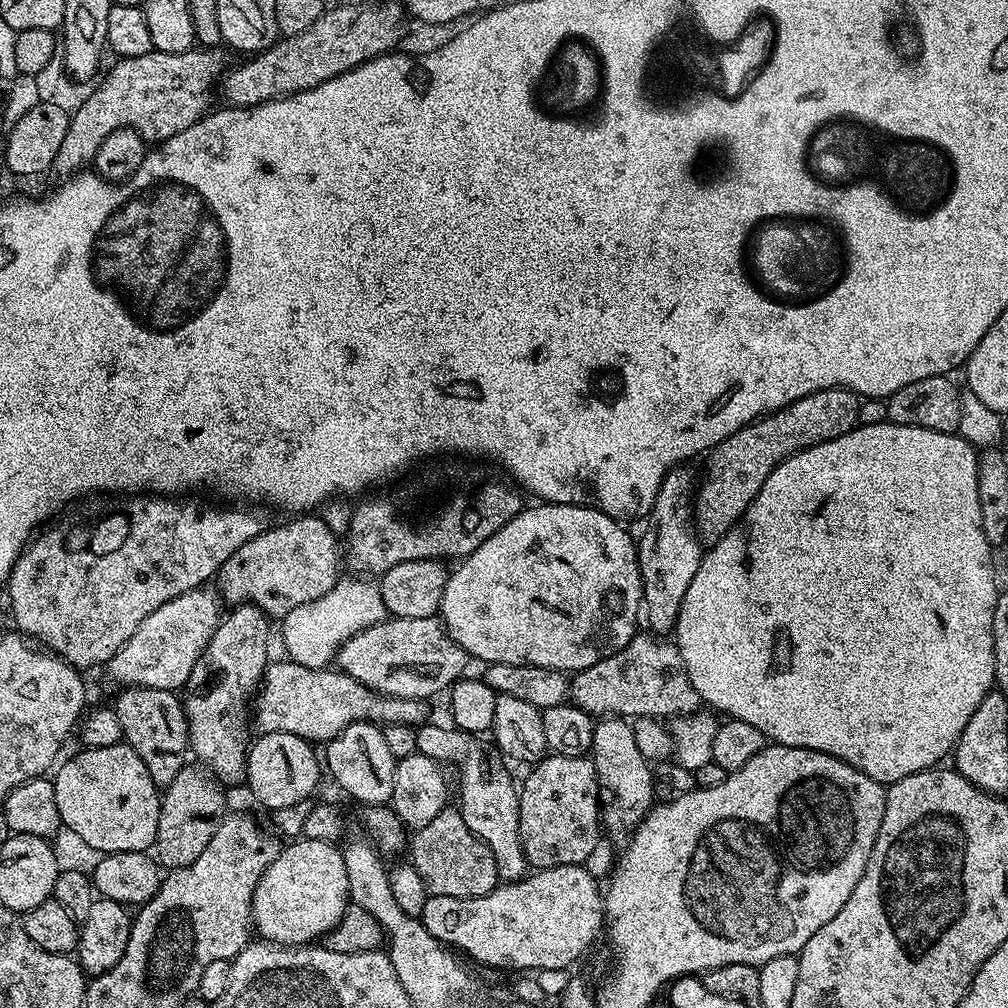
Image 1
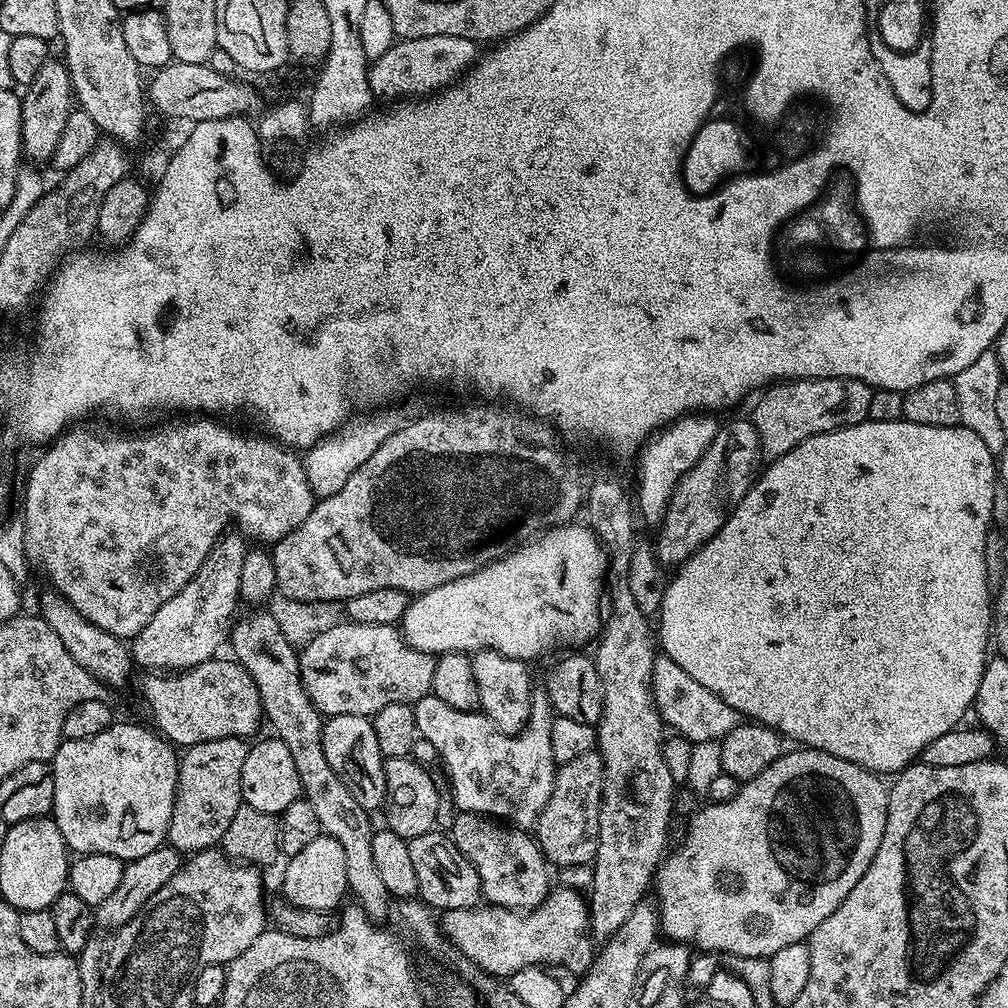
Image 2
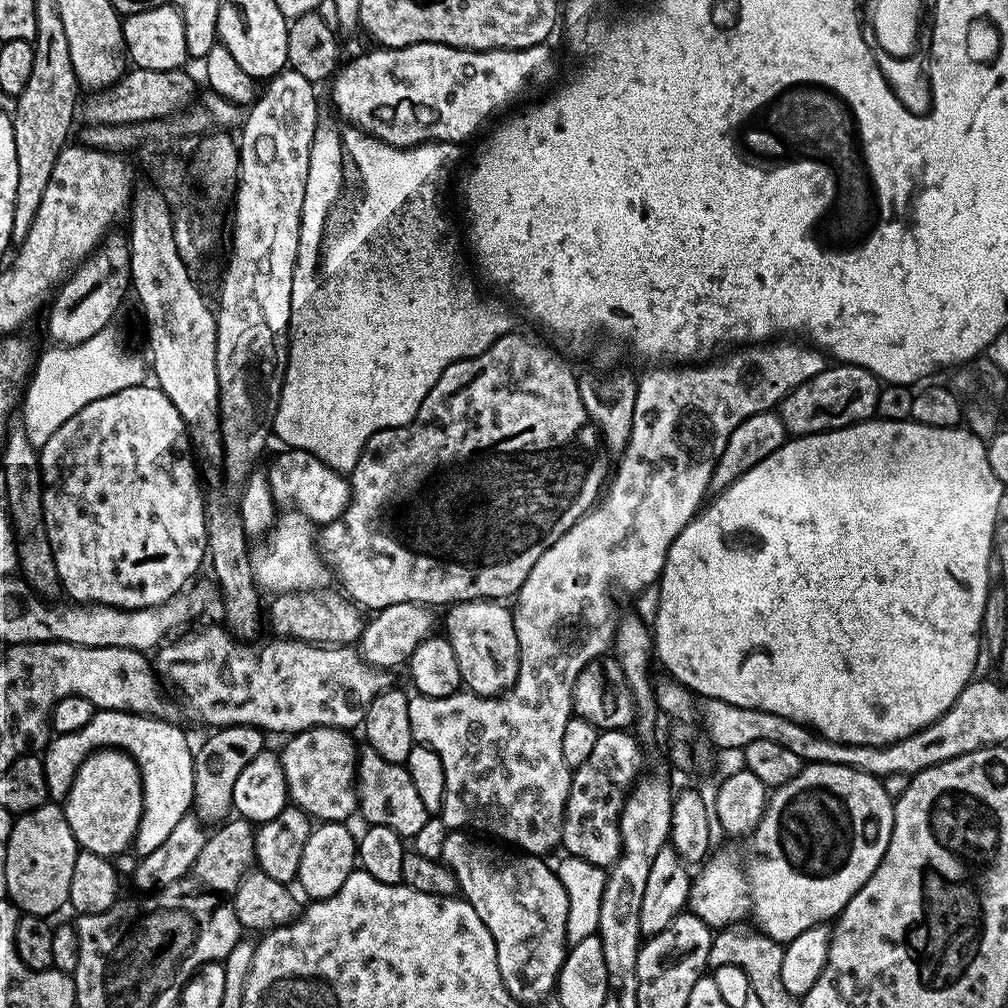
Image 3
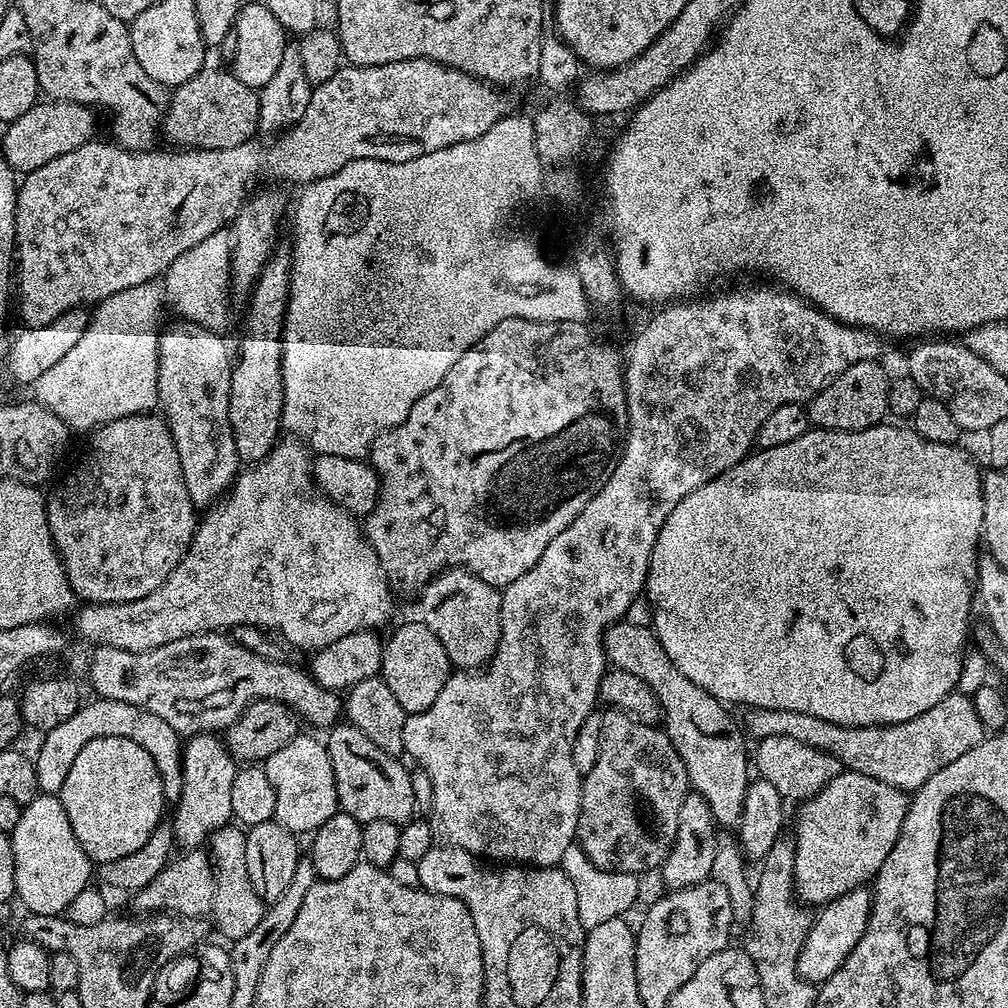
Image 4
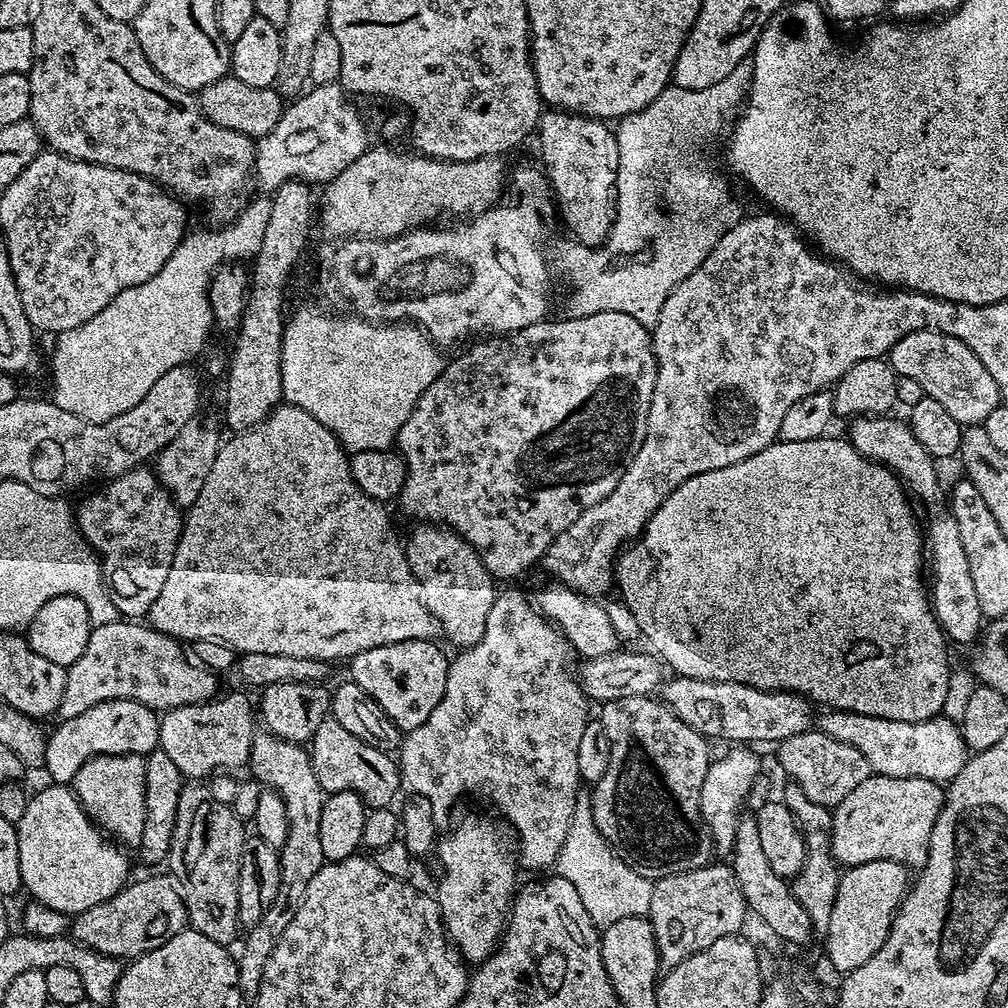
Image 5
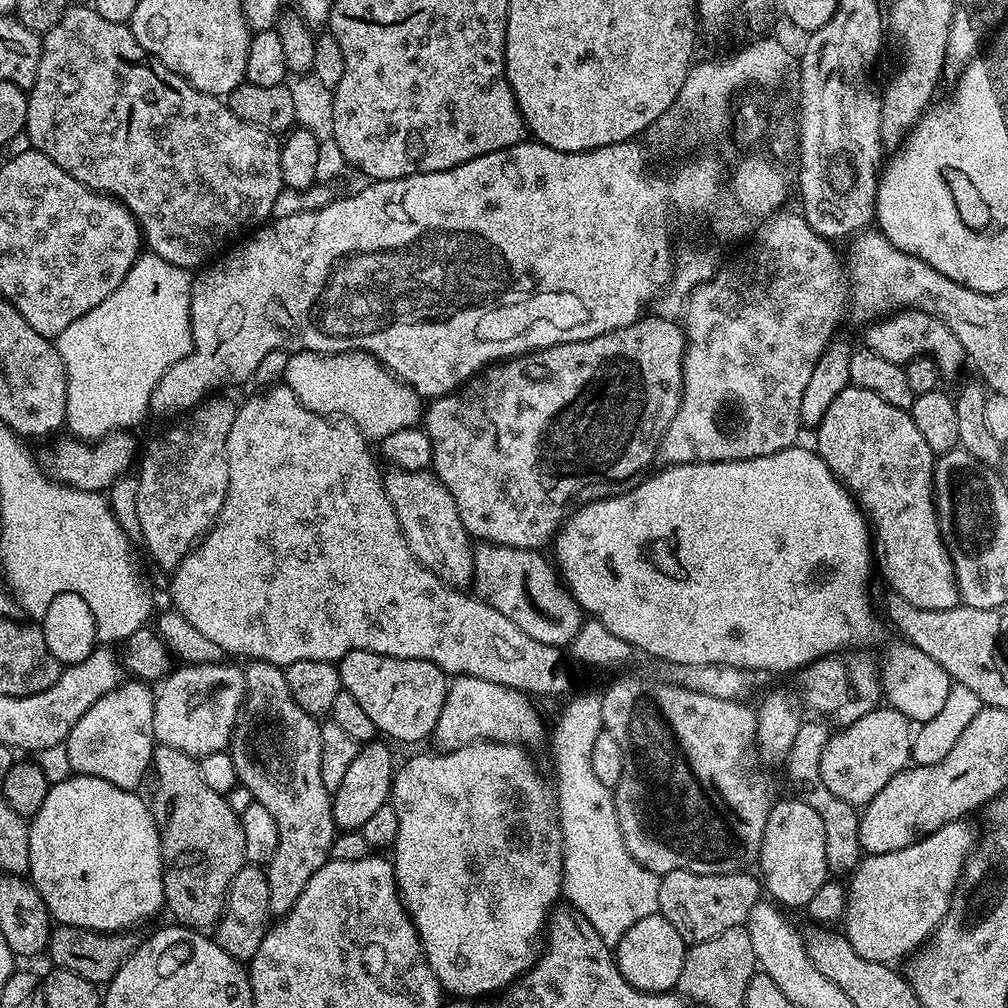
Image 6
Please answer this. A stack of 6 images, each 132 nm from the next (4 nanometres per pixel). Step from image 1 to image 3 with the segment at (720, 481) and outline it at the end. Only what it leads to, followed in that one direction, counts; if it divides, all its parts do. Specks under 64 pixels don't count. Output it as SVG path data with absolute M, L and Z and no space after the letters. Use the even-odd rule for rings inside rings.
M836 362L814 374L814 378L802 382L802 386L798 386L790 394L786 394L786 398L778 406L778 411L784 429L792 436L829 432L835 428L845 428L873 419L876 416L881 387L882 381L870 370Z

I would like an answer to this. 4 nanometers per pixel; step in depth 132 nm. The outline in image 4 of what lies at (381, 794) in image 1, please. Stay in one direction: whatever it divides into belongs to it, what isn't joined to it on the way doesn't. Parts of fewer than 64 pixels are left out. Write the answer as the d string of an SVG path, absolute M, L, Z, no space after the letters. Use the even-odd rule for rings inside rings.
M298 734L282 750L274 750L262 764L265 774L276 795L276 813L274 819L286 830L297 834L315 834L339 809L338 790L334 782L334 766L330 764L323 739L315 740L312 736Z

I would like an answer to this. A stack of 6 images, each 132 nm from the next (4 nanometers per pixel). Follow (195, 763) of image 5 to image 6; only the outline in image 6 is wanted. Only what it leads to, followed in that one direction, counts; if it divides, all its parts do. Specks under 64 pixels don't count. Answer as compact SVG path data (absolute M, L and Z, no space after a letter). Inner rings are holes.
M232 662L181 665L173 669L155 691L154 734L159 745L181 750L197 760L207 755L225 751L231 743L232 731L236 726L239 708L243 704L246 690L243 669Z

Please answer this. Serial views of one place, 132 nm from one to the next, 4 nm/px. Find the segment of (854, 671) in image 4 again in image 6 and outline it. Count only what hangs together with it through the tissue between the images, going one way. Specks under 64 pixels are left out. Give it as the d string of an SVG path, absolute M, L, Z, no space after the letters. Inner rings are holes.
M793 446L749 460L670 464L661 467L657 476L649 475L633 483L622 494L577 507L554 537L555 563L563 583L591 619L600 620L606 630L618 634L622 642L630 642L633 649L640 651L641 648L657 656L660 662L670 664L725 664L747 668L756 674L792 672L795 668L807 668L815 660L860 646L856 644L874 643L880 632L881 617L878 612L876 617L872 600L868 597L868 579L872 572L874 576L874 536L870 531L868 517L853 500L852 493L829 470L826 462L822 462L820 455L811 447L800 447ZM899 642L888 652L884 664L882 660L882 692L887 703L897 708L903 716L908 717L912 722L923 722L934 718L938 710L946 702L946 694L950 694L954 683L952 677L930 658L921 648L915 648L907 642Z

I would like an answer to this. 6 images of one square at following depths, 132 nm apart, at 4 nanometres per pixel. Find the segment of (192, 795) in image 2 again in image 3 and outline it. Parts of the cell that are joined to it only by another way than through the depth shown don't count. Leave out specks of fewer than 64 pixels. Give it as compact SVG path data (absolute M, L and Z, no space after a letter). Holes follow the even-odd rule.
M235 724L232 728L217 728L204 740L201 748L194 752L196 769L194 770L194 815L197 820L205 825L216 826L229 819L233 811L232 799L234 798L234 782L238 774L258 754L265 751L265 733L258 728L251 728L245 724Z

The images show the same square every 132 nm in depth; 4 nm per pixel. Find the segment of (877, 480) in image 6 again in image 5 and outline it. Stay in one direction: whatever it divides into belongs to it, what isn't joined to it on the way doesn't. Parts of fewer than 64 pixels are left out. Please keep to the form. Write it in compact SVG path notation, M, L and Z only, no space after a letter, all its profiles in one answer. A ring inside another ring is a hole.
M891 415L883 416L861 416L851 421L852 429L846 433L847 439L868 460L875 460L895 472L901 481L913 493L920 495L922 503L928 507L928 516L932 519L932 540L930 536L930 568L932 564L932 580L930 576L930 599L932 601L932 612L940 622L944 635L953 645L972 644L975 645L982 635L982 629L986 624L986 617L982 614L982 606L978 606L978 593L974 591L974 581L970 575L970 562L966 562L966 550L962 550L962 538L958 538L958 522L954 522L949 505L940 501L940 476L936 473L937 461L932 459L930 453L922 450L922 442L914 438L911 428L903 419L891 420Z

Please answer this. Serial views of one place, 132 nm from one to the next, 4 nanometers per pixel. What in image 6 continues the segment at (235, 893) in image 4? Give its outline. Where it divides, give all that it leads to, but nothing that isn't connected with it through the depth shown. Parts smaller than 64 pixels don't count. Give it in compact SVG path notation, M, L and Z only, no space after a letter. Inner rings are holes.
M161 744L152 753L151 779L156 779L156 793L150 796L153 816L163 817L168 808L168 821L162 824L160 852L164 856L164 903L167 911L177 916L181 925L197 930L208 930L224 915L224 899L228 896L234 874L246 867L246 834L242 834L239 815L230 810L227 799L206 786L198 760L181 750Z

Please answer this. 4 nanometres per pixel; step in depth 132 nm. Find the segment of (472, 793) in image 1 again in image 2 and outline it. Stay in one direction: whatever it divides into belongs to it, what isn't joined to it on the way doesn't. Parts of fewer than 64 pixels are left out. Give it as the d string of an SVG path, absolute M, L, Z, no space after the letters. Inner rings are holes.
M456 812L451 820L451 838L458 850L466 854L474 870L478 870L480 891L489 905L531 910L543 903L550 891L550 865L539 844L525 829L514 828L495 818L479 816L473 812Z

